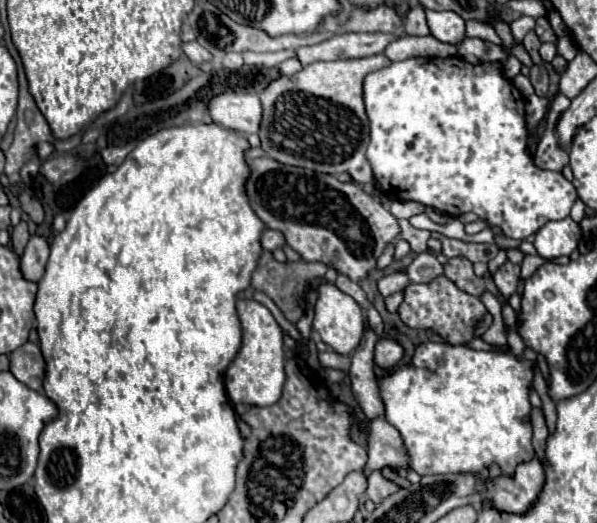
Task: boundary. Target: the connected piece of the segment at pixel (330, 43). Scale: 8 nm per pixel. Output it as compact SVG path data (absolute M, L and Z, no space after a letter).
M345 33L313 47L299 47L295 51L295 57L301 61L301 65L309 65L315 61L369 57L383 53L393 39L395 37L387 33Z

